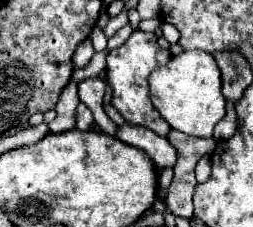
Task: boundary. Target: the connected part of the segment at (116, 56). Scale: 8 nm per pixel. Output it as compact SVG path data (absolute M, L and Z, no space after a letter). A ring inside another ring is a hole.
M132 31L132 35L126 39L124 45L120 45L118 49L110 51L106 57L106 75L108 75L108 83L112 87L112 105L116 107L116 111L132 125L142 125L146 129L152 129L154 133L166 137L170 127L166 125L166 121L158 115L158 111L154 109L150 95L148 95L148 75L160 67L166 65L170 59L170 51L162 49L158 45L158 37L156 33L144 33L144 31Z

